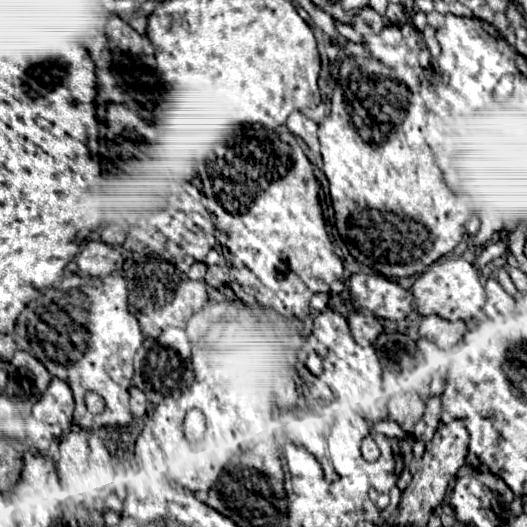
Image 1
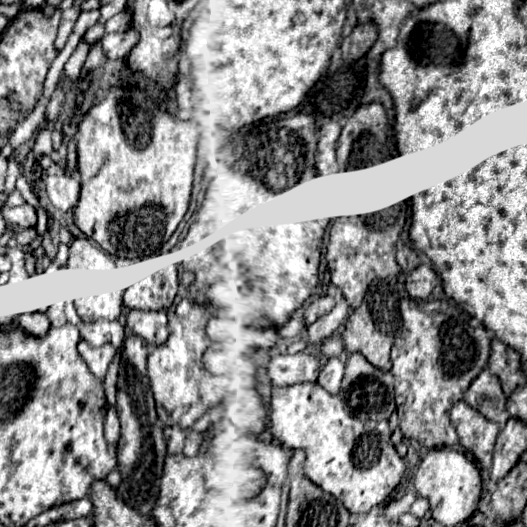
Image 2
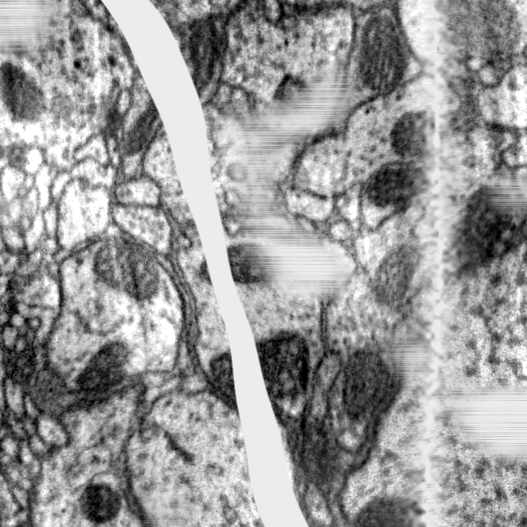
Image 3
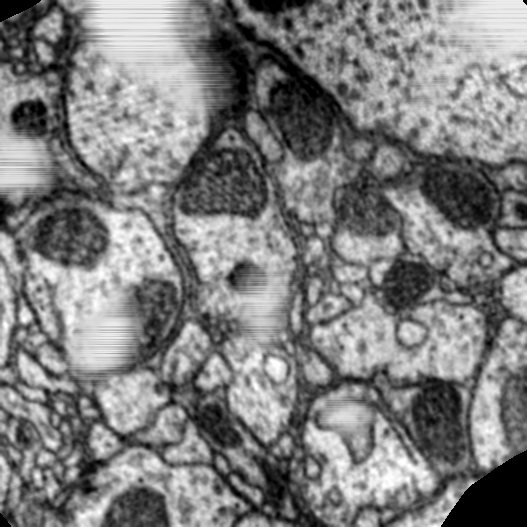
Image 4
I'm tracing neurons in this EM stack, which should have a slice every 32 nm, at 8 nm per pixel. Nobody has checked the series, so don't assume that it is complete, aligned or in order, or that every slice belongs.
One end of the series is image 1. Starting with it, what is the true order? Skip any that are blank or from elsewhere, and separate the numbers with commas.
1, 4, 2, 3

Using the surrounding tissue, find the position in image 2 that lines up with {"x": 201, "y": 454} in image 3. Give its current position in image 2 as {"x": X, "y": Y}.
{"x": 248, "y": 63}

